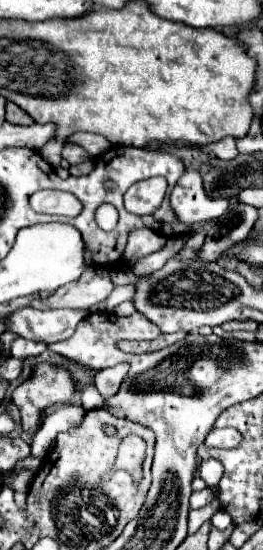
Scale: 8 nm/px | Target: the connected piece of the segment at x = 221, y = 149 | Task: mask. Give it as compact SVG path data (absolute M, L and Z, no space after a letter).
M225 137L225 139L217 141L217 143L211 143L201 147L188 147L197 149L198 151L203 151L208 154L215 153L219 159L235 159L235 157L239 155L239 151L237 151L237 145L235 145L235 139L233 139L233 137Z

